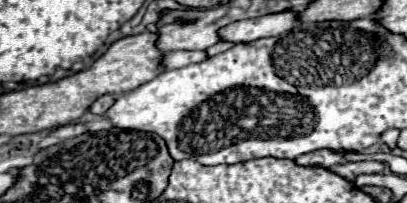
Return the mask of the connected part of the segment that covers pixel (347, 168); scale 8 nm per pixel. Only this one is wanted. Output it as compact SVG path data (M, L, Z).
M356 161L356 163L344 163L344 165L332 167L334 173L338 173L348 181L354 181L356 175L362 175L362 173L380 173L382 169L384 169L382 161Z

